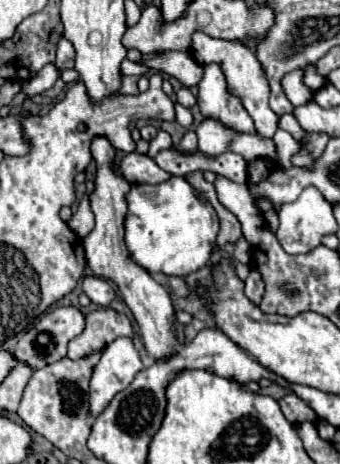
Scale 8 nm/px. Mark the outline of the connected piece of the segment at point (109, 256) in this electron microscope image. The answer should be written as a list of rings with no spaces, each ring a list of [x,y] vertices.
[[[95,136],[91,142],[91,154],[97,166],[95,174],[95,190],[89,194],[89,204],[91,212],[95,216],[95,228],[83,238],[83,248],[85,248],[85,258],[87,266],[93,270],[95,276],[111,280],[117,284],[125,304],[129,306],[131,314],[135,316],[139,330],[141,330],[141,340],[143,346],[153,360],[169,360],[171,354],[177,354],[179,338],[175,332],[173,324],[173,302],[169,292],[153,280],[153,276],[143,270],[137,262],[133,262],[127,246],[125,246],[125,214],[127,214],[127,192],[131,184],[119,174],[113,166],[115,162],[115,148],[105,136]]]

